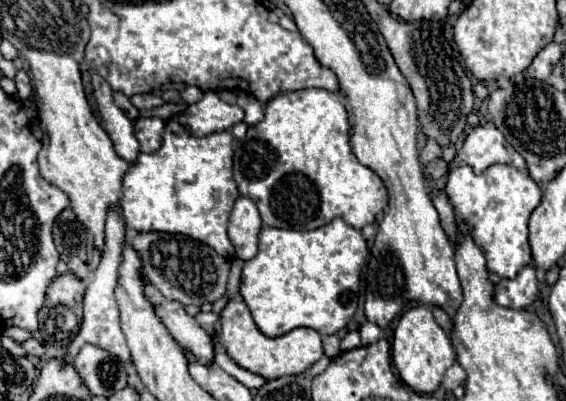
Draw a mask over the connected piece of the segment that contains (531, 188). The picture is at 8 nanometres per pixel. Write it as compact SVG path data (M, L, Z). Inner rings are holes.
M493 164L483 174L473 174L469 166L459 166L449 172L445 192L453 202L455 216L473 226L471 236L475 244L485 250L489 272L511 280L533 260L527 238L527 222L531 212L541 204L541 188L529 174L507 164Z

